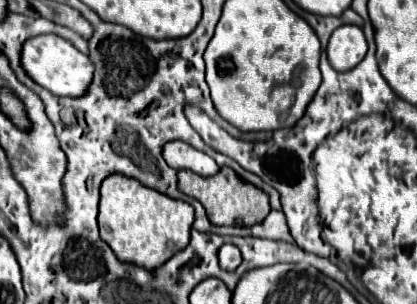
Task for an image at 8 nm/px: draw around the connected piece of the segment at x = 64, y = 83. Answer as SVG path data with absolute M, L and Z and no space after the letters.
M42 34L28 38L22 44L20 64L36 84L50 90L56 96L70 96L70 98L76 98L84 94L84 90L88 90L88 82L92 82L92 70L94 70L88 56L84 56L72 42L56 34Z

